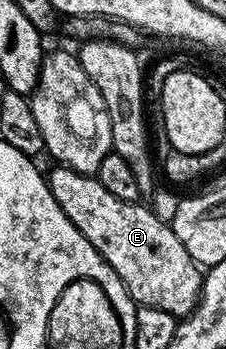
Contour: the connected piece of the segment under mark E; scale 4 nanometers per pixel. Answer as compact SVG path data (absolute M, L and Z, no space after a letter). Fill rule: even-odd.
M53 166L47 172L47 183L55 202L67 214L67 218L95 246L95 250L119 274L123 286L129 291L129 297L134 304L142 308L154 308L155 310L167 310L167 314L184 318L193 312L197 304L197 297L201 294L202 269L187 254L183 242L175 235L172 227L165 224L149 208L144 208L144 203L123 202L123 198L115 198L97 180L96 175L84 176L82 172L76 172L64 166Z

